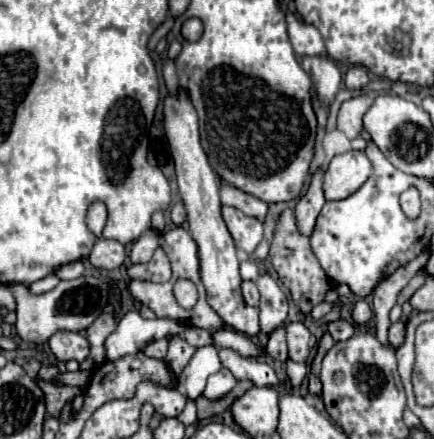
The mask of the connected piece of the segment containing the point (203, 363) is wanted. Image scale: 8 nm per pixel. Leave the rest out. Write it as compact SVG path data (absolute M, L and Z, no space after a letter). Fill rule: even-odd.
M214 345L200 347L200 349L196 349L188 367L178 375L176 389L182 395L186 395L188 399L196 399L202 395L208 375L216 373L220 367L222 367L222 363L218 359L218 349Z

